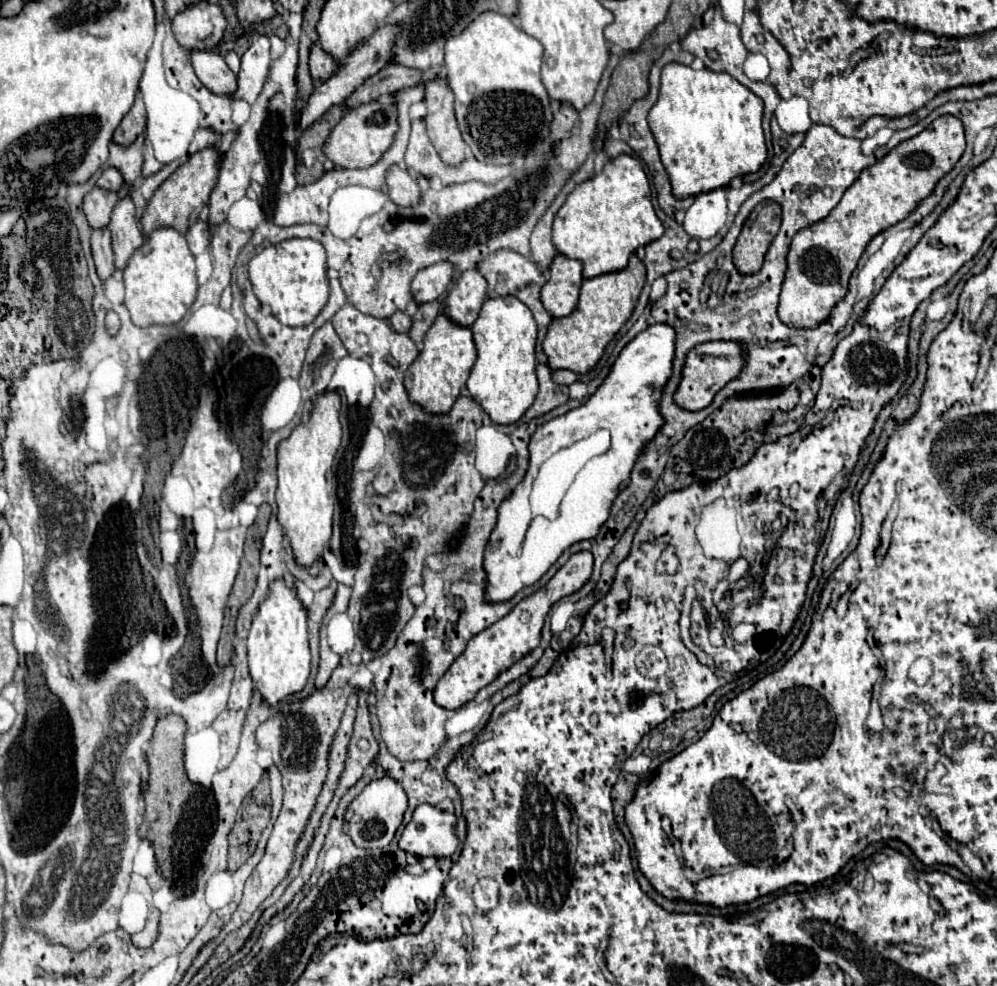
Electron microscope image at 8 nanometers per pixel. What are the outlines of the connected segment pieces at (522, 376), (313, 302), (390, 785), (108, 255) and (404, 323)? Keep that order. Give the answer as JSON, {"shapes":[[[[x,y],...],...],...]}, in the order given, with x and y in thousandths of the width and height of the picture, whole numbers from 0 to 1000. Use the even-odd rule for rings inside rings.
{"shapes":[[[[519,301],[488,303],[472,336],[478,352],[478,366],[468,386],[470,399],[486,415],[494,429],[519,429],[531,411],[535,411],[541,395],[537,378],[539,330],[535,326],[535,319],[527,307],[519,305]]],[[[290,242],[266,251],[250,265],[250,283],[258,303],[272,311],[274,319],[290,332],[306,332],[314,328],[330,303],[326,253],[316,242]]],[[[384,788],[378,792],[372,792],[350,816],[346,825],[346,841],[354,849],[358,859],[364,861],[380,861],[388,859],[392,851],[396,849],[396,843],[404,835],[404,827],[408,823],[408,806],[404,798],[394,792],[392,788]]],[[[95,232],[91,238],[91,255],[101,285],[107,285],[115,277],[113,255],[111,255],[111,236],[109,232]]],[[[398,315],[398,317],[394,317],[394,322],[392,322],[392,330],[394,330],[396,336],[408,338],[408,336],[412,334],[412,330],[414,330],[414,322],[408,319],[406,315]]]]}

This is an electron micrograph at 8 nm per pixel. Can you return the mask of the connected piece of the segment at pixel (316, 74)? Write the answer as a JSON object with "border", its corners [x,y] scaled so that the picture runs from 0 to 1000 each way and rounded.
{"border":[[[314,46],[312,58],[310,58],[310,70],[312,70],[312,78],[318,86],[318,82],[328,82],[330,78],[334,78],[338,66],[336,66],[334,58],[328,56],[320,46]]]}

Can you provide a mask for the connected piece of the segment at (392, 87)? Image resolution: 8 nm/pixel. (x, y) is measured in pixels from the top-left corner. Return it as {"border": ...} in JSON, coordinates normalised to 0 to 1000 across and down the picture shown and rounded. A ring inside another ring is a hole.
{"border":[[[390,64],[378,76],[370,78],[360,90],[354,92],[354,96],[348,100],[348,109],[364,106],[364,104],[376,102],[380,96],[394,96],[402,90],[416,88],[420,84],[422,84],[422,72],[420,70]]]}

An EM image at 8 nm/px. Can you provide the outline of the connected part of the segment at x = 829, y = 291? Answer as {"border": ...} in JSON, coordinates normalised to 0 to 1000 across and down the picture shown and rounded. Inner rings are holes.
{"border":[[[956,117],[938,121],[930,131],[912,143],[902,145],[884,163],[868,171],[848,194],[831,220],[803,232],[789,259],[789,277],[781,303],[781,324],[791,332],[817,334],[831,324],[836,309],[852,293],[852,281],[872,244],[894,228],[910,222],[930,202],[938,188],[958,169],[968,153],[966,127]]]}

